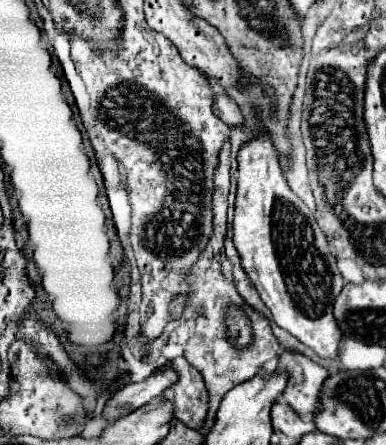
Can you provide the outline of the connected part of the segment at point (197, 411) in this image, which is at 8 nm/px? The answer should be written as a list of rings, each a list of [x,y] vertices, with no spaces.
[[[177,357],[165,367],[175,369],[179,379],[165,391],[163,401],[177,403],[173,405],[173,415],[191,429],[197,429],[207,413],[207,389],[203,385],[203,377],[187,363],[185,357]]]

